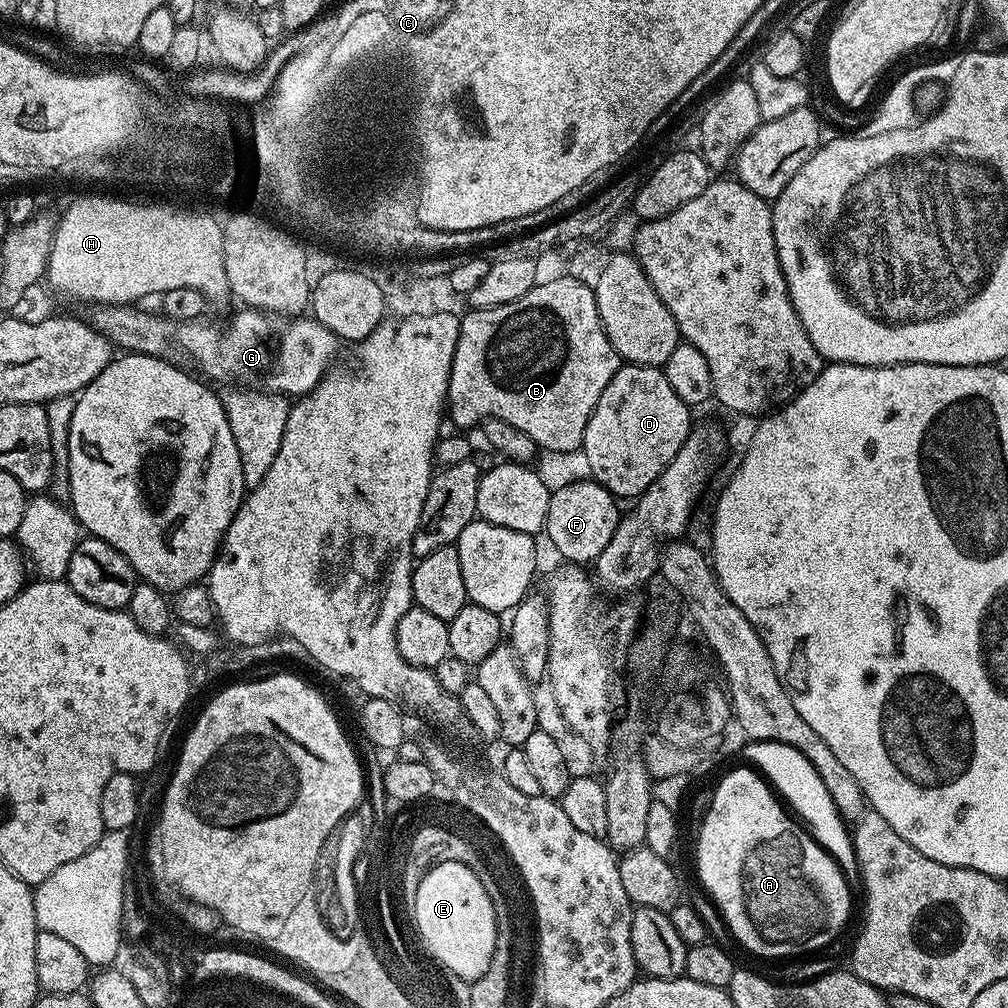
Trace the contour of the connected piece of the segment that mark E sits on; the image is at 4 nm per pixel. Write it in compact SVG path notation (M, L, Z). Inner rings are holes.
M458 862L434 866L424 875L417 890L417 924L421 937L433 958L463 977L482 978L494 958L494 904L486 894L486 884L474 872Z

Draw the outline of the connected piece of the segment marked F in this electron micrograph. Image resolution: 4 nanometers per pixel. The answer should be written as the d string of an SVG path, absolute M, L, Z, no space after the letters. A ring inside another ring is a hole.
M589 478L579 480L562 490L552 493L550 510L546 510L544 532L556 552L572 566L588 566L596 561L598 554L606 550L606 542L614 538L614 530L622 515L617 497L606 491L601 484Z

